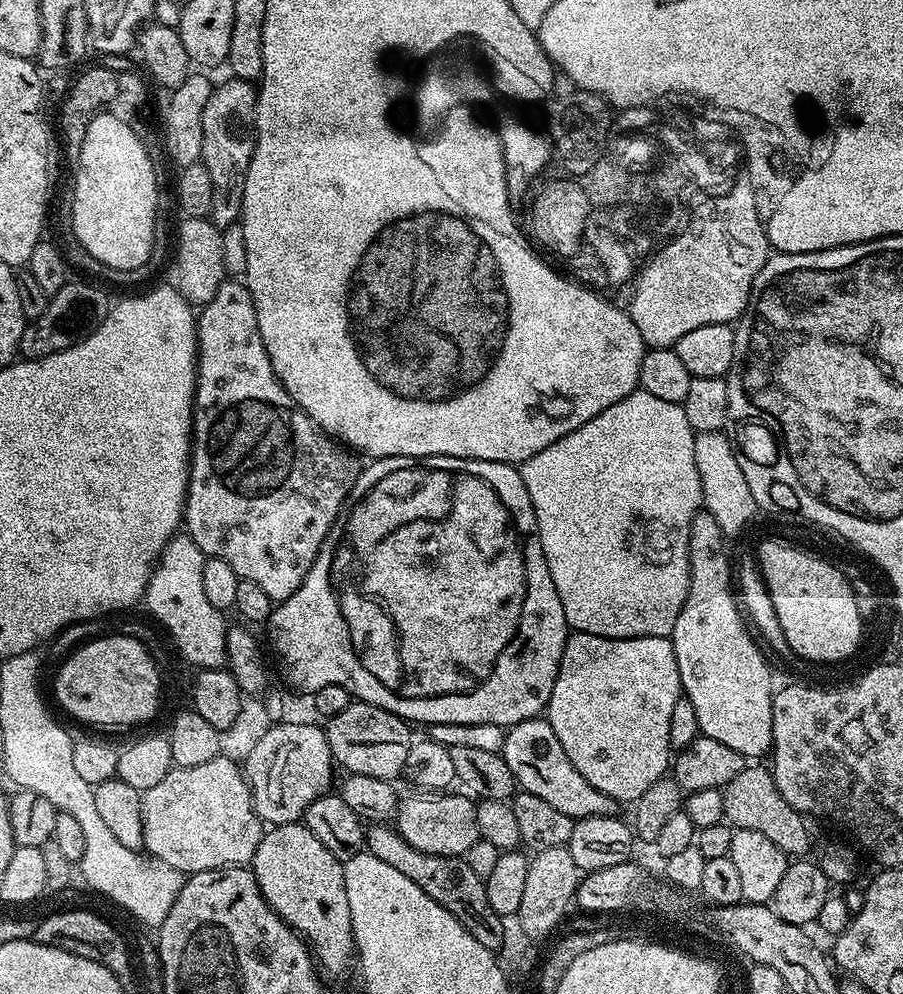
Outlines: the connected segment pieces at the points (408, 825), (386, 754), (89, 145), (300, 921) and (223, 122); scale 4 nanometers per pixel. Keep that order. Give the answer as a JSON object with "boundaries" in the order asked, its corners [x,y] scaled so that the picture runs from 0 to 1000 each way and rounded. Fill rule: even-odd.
{"boundaries":[[[[461,799],[457,805],[444,804],[436,832],[450,847],[454,847],[454,851],[458,851],[458,855],[467,855],[467,859],[517,862],[520,851],[533,844],[527,826],[528,810],[517,800],[496,800],[501,799]]],[[[404,704],[385,707],[379,718],[370,718],[361,728],[368,764],[382,773],[382,778],[432,786],[437,786],[450,771],[450,759],[458,743],[458,737],[452,732],[455,732],[453,725]]],[[[122,115],[106,117],[95,127],[95,139],[91,143],[90,157],[82,166],[84,175],[82,175],[79,231],[91,248],[106,262],[107,267],[114,268],[116,266],[117,269],[130,270],[133,274],[146,274],[150,270],[157,269],[167,260],[168,244],[173,241],[173,173],[168,170],[168,161],[164,158],[164,153],[159,150],[159,145],[155,141],[158,140],[138,121],[133,121]]],[[[329,827],[298,832],[289,840],[277,872],[292,906],[337,943],[353,973],[368,982],[379,981],[392,966],[388,907],[383,903],[379,866],[365,859],[336,827]]],[[[252,78],[249,85],[240,84],[235,94],[228,99],[228,107],[224,111],[224,155],[221,161],[233,171],[233,179],[237,187],[237,199],[235,200],[234,222],[240,229],[247,231],[262,224],[268,211],[268,199],[270,198],[270,176],[275,174],[277,159],[281,155],[283,135],[281,132],[281,118],[283,116],[285,90],[274,80]]]]}

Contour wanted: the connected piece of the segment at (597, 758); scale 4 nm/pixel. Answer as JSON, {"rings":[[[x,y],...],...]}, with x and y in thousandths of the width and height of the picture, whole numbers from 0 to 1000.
{"rings":[[[635,635],[630,639],[627,650],[622,654],[622,666],[618,670],[618,682],[614,686],[614,694],[607,703],[605,722],[618,742],[622,746],[622,755],[627,755],[627,763],[658,791],[658,795],[667,795],[676,803],[684,807],[703,807],[724,791],[724,787],[736,784],[742,773],[742,758],[745,756],[742,746],[742,721],[746,714],[746,706],[755,703],[755,693],[753,691],[753,679],[751,678],[751,662],[746,662],[746,650],[739,640],[703,640],[702,642],[671,642],[662,638],[649,638],[648,636]]]}

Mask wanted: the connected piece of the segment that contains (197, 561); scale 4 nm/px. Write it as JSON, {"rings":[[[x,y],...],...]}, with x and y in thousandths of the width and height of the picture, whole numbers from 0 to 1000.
{"rings":[[[207,537],[192,539],[177,559],[159,597],[158,607],[164,607],[174,629],[190,639],[195,652],[218,673],[248,672],[252,659],[252,632],[248,628],[249,617],[233,610],[224,591],[224,569],[228,560]]]}

